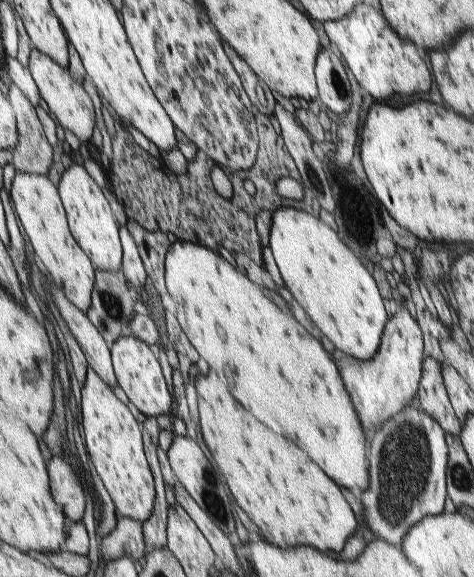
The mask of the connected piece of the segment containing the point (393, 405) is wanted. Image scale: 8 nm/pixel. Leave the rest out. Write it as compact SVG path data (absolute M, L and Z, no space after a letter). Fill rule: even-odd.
M396 307L396 315L388 319L387 329L383 334L382 345L379 353L368 361L342 354L339 349L332 353L332 359L346 381L346 389L350 395L350 401L358 412L358 419L362 419L364 431L376 433L376 429L384 427L388 419L396 419L396 414L407 410L416 402L419 395L420 365L424 361L424 345L422 345L422 333L416 323L416 319L408 313L408 309Z

